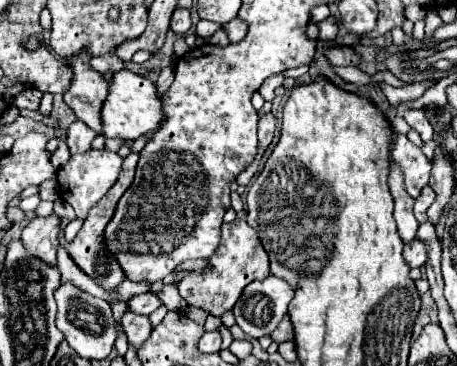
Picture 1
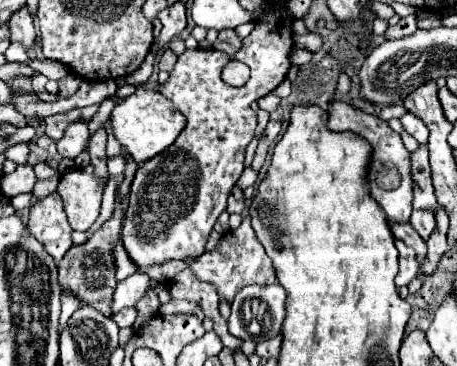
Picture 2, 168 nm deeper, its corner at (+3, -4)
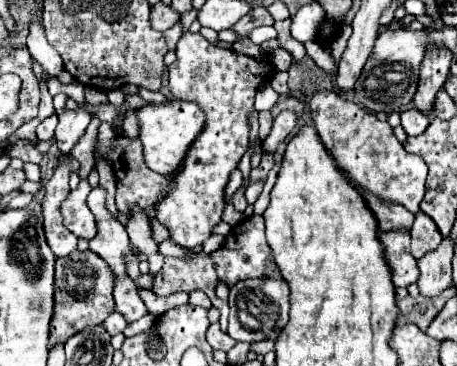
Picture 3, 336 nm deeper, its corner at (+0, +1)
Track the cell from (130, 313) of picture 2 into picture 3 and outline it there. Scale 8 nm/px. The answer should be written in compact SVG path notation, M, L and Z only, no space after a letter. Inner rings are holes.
M110 313L110 317L102 323L102 327L110 333L110 335L116 335L116 333L122 333L124 331L124 327L126 327L126 321L124 321L124 317L120 315L120 313Z

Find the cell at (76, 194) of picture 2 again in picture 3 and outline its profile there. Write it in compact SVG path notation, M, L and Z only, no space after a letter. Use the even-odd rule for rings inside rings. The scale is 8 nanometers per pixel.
M80 181L78 189L70 191L70 195L62 201L62 219L64 219L64 227L68 231L72 231L78 239L92 239L96 235L96 223L94 223L94 215L86 205L86 197L90 193L90 185L88 181Z

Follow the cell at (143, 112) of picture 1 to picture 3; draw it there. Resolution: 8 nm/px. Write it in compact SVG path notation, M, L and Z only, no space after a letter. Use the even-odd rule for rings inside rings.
M172 101L168 105L146 105L140 111L140 141L144 145L146 165L160 175L176 175L182 167L182 159L190 149L190 143L198 137L198 131L204 127L206 115L196 103L190 101Z

